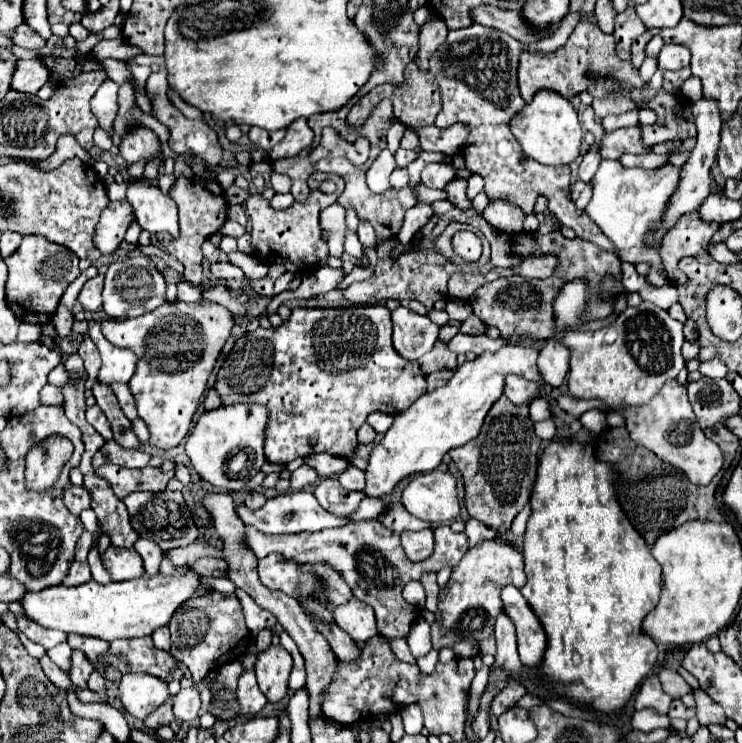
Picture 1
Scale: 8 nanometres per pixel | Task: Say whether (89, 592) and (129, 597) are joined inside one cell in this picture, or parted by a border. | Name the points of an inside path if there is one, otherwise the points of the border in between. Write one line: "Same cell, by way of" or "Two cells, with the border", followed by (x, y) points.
Same cell, by way of (108, 600)

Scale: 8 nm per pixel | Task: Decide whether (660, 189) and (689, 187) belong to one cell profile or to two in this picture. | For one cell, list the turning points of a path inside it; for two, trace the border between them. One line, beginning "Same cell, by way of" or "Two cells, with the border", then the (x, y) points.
Two cells, with the border (658, 245), (649, 244), (648, 238), (657, 230), (662, 219), (665, 218), (666, 207), (680, 186), (683, 167)

